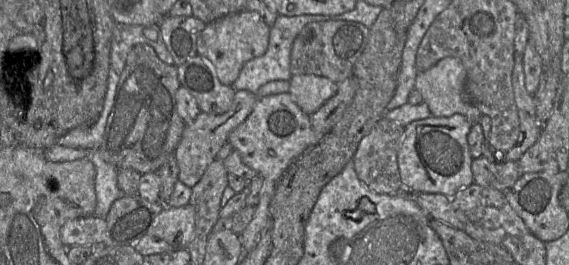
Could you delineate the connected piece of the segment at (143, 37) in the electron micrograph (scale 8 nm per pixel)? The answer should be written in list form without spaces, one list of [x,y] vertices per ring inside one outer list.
[[[116,23],[111,40],[110,67],[117,74],[121,74],[123,71],[131,49],[140,43],[150,45],[164,63],[174,64],[174,60],[163,42],[160,24],[129,25]]]

